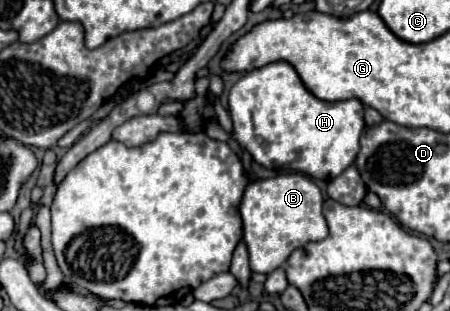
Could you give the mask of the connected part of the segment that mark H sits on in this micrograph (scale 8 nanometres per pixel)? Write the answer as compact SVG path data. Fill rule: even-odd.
M278 60L270 62L262 68L256 68L244 74L232 88L230 88L230 102L228 102L230 118L234 122L234 138L252 154L252 158L262 164L264 168L278 168L278 170L294 170L318 180L332 180L342 170L346 170L360 150L358 138L364 130L364 104L360 100L342 100L342 102L326 102L318 100L300 80L298 72L292 64Z

